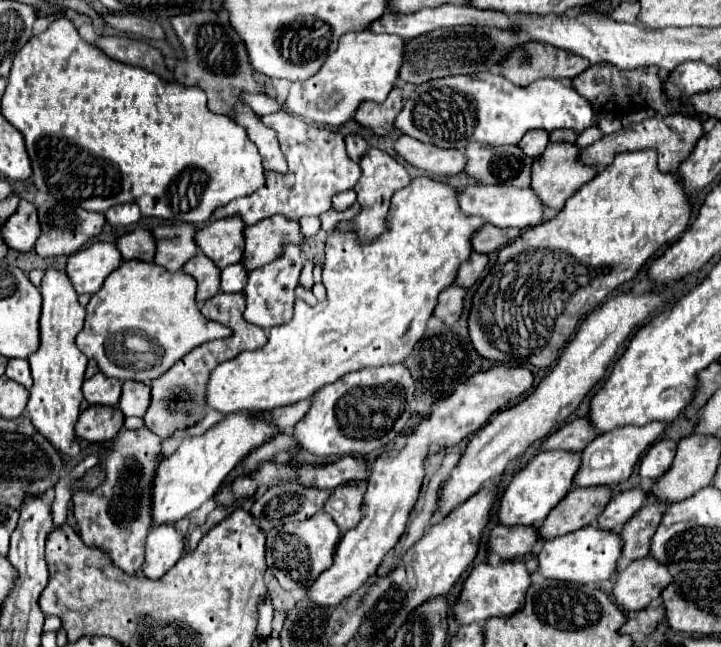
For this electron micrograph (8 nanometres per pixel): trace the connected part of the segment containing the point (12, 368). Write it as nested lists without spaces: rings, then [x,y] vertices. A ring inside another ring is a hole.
[[[10,358],[8,366],[6,366],[6,376],[10,380],[22,384],[26,390],[30,390],[30,386],[32,386],[32,376],[30,376],[30,364],[28,364],[28,360]]]

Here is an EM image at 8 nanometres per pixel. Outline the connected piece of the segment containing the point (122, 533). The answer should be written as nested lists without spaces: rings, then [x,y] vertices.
[[[122,428],[116,440],[112,440],[110,444],[112,450],[104,454],[98,462],[98,466],[104,468],[104,484],[100,484],[100,488],[94,488],[92,492],[84,492],[84,490],[74,492],[72,496],[74,516],[78,520],[80,536],[88,546],[98,546],[104,552],[108,552],[120,570],[128,574],[138,574],[144,562],[144,540],[152,528],[152,476],[156,476],[156,468],[160,466],[160,462],[154,458],[160,456],[162,440],[146,428],[138,428],[138,430]]]

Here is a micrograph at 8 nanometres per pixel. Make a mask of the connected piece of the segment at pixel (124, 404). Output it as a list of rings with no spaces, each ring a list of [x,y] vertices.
[[[124,382],[118,408],[124,416],[144,416],[150,404],[150,388],[142,382]]]

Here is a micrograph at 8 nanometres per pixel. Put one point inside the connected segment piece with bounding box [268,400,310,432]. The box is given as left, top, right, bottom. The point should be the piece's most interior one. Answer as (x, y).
(287, 416)

